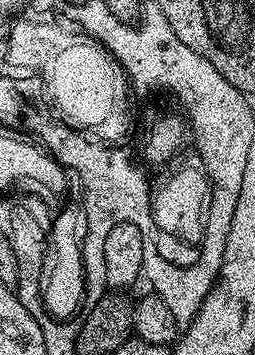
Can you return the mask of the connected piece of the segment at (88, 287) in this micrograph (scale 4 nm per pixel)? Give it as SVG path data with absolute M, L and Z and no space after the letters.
M42 120L38 124L38 132L42 135L41 143L52 153L54 159L71 173L76 172L82 182L84 190L84 263L85 263L85 305L90 307L95 305L99 299L107 293L107 270L104 265L104 245L108 234L115 228L117 224L130 224L136 226L142 235L144 242L144 256L155 256L154 236L158 232L155 226L154 213L151 210L151 191L152 186L147 182L144 174L145 171L137 164L132 164L129 151L122 146L107 146L103 143L91 140L82 132L75 130L69 123L54 120Z

